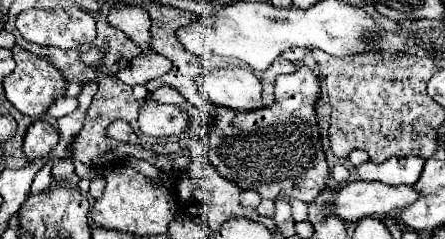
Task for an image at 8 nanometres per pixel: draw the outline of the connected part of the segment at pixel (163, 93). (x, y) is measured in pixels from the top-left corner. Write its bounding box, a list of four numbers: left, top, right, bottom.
[151,87,198,120]

